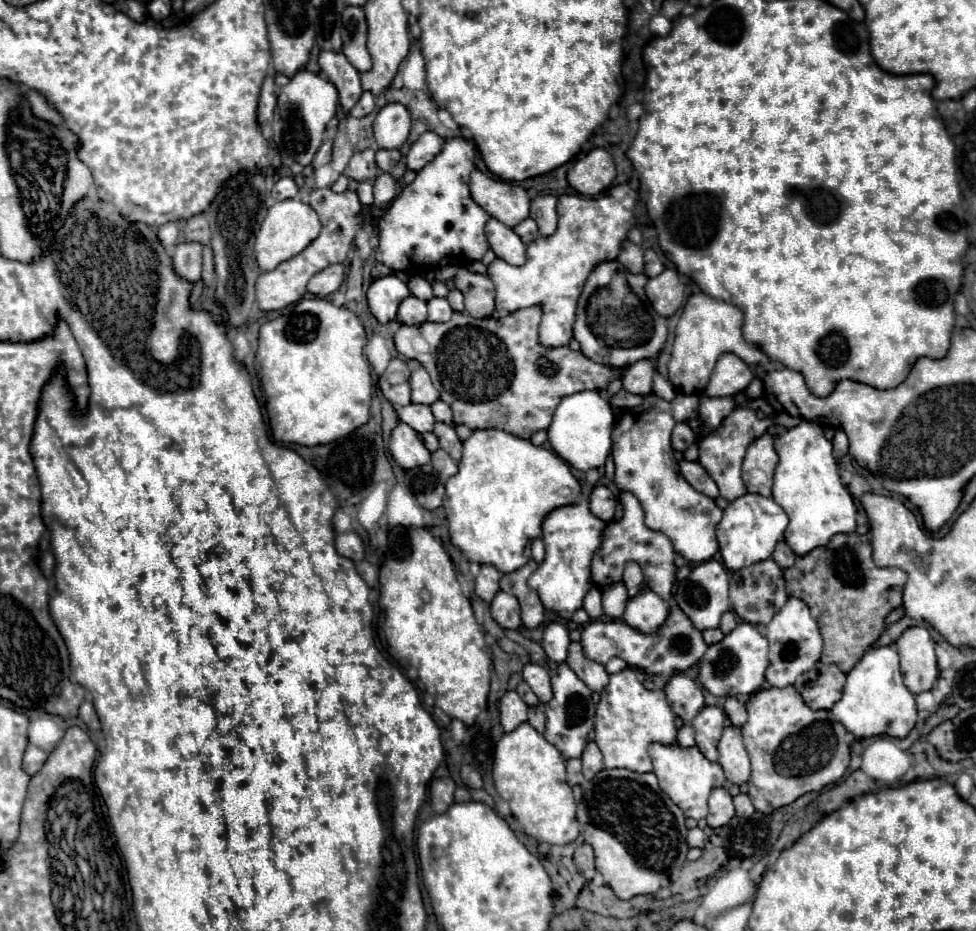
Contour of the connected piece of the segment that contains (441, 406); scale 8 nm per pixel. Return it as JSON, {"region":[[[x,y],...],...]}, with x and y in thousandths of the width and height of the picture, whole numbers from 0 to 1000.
{"region":[[[447,430],[447,434],[443,434],[443,445],[449,453],[455,453],[459,458],[463,458],[463,440],[459,434],[455,434],[453,430]]]}

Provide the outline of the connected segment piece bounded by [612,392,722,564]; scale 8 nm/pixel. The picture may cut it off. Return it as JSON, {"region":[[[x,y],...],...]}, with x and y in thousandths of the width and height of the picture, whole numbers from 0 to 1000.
{"region":[[[666,421],[654,438],[635,445],[627,464],[627,490],[631,498],[629,520],[656,537],[664,567],[680,571],[686,578],[691,593],[699,595],[709,606],[717,606],[736,593],[734,563],[740,556],[740,548],[730,535],[713,528],[697,511],[686,479],[686,466],[693,453],[684,440],[686,432]]]}

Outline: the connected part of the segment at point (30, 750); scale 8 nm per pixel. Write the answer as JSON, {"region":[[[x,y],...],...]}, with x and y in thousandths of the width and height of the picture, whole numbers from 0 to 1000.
{"region":[[[29,799],[27,808],[25,808],[25,816],[23,816],[23,827],[29,834],[33,834],[33,831],[37,831],[43,825],[45,816],[47,816],[47,808],[37,803],[37,801],[33,801],[33,799]]]}

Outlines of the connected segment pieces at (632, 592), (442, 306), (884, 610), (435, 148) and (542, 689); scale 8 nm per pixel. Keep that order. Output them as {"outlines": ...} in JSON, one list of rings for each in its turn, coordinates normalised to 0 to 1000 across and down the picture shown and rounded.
{"outlines":[[[[643,604],[639,610],[639,625],[643,632],[643,640],[652,640],[652,636],[656,634],[656,627],[660,625],[660,617],[658,610],[652,604]]],[[[441,320],[439,322],[439,346],[457,346],[461,344],[465,333],[461,331],[457,320]]],[[[857,574],[848,586],[818,597],[814,608],[803,612],[803,623],[805,636],[820,640],[832,653],[844,687],[840,709],[857,713],[863,722],[871,722],[887,696],[904,681],[906,664],[924,649],[928,617],[922,610],[900,610],[893,604],[889,574]]],[[[434,142],[422,157],[420,157],[420,163],[416,168],[416,178],[424,185],[432,183],[451,161],[453,161],[453,155],[455,155],[455,148],[451,148],[449,144],[445,142]]],[[[539,713],[535,720],[537,733],[545,739],[545,743],[551,748],[555,756],[559,756],[566,750],[566,737],[564,737],[564,722],[553,713]]]]}

